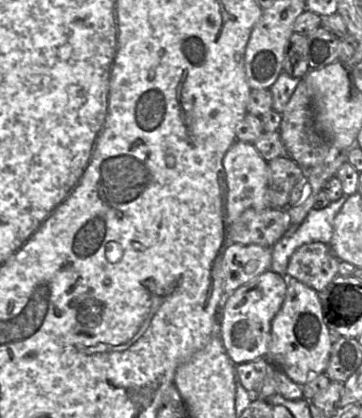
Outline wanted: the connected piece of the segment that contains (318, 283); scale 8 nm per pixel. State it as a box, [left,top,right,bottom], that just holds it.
[285,242,339,293]

